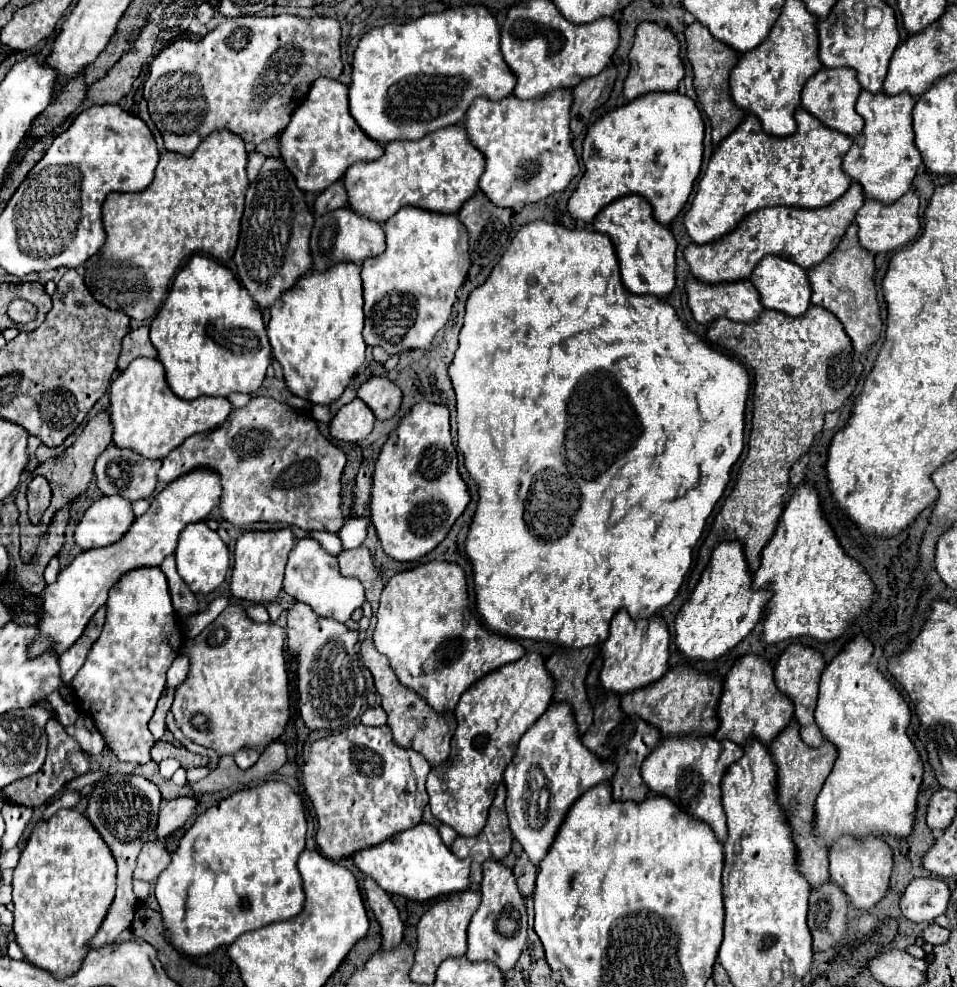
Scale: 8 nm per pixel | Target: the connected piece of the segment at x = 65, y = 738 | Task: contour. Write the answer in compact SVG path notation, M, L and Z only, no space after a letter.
M51 717L51 719L47 721L47 737L49 737L49 743L47 743L47 759L45 759L43 767L41 767L35 775L23 777L23 779L11 783L9 787L5 787L3 793L5 793L5 799L7 799L7 801L19 803L19 805L27 805L27 807L41 805L41 803L45 803L51 795L55 795L67 781L71 781L73 777L79 777L79 775L83 775L83 773L89 771L87 753L83 753L83 751L77 747L77 741L71 739L71 737L65 733L65 727L57 721L57 717Z

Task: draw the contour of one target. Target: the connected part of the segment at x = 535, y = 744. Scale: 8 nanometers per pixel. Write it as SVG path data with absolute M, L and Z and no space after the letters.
M549 705L541 719L537 719L537 723L521 737L515 759L505 771L505 805L511 833L535 867L539 867L547 857L573 803L591 787L607 783L613 773L615 767L611 767L611 763L599 763L599 759L583 747L575 731L575 721L571 719L571 707Z

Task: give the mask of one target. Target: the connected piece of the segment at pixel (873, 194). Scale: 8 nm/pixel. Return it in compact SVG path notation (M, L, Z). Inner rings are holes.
M861 91L857 99L855 109L865 119L865 127L863 133L853 139L853 145L847 151L843 159L843 171L851 177L851 181L863 187L867 199L891 205L911 189L911 181L921 165L919 151L913 143L913 105L915 99L911 99L911 95L887 97L883 93Z

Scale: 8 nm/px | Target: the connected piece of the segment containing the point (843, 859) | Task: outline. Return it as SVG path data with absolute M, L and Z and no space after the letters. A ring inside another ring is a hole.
M871 839L871 843L863 843L863 847L855 847L855 843L839 843L835 851L829 851L829 877L859 911L871 911L885 897L891 867L891 849L881 839Z

